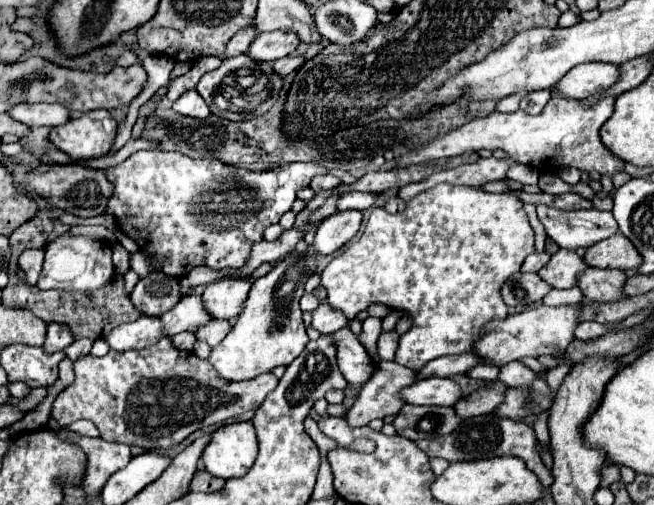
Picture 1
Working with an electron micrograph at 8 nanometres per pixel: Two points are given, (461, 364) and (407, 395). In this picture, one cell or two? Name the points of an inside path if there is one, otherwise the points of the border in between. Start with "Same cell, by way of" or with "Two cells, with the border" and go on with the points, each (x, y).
Two cells, with the border (417, 380), (429, 379), (430, 377), (451, 378)

